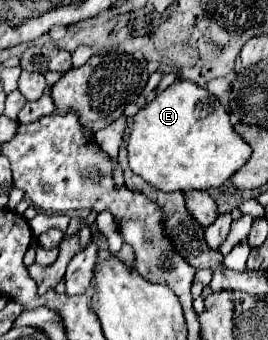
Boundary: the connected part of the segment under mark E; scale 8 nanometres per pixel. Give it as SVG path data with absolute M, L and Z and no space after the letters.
M178 79L156 99L152 99L144 109L134 115L132 133L128 139L128 159L130 169L140 175L148 185L160 191L206 191L224 185L248 159L250 145L232 129L228 109L206 89L198 87L194 81Z

